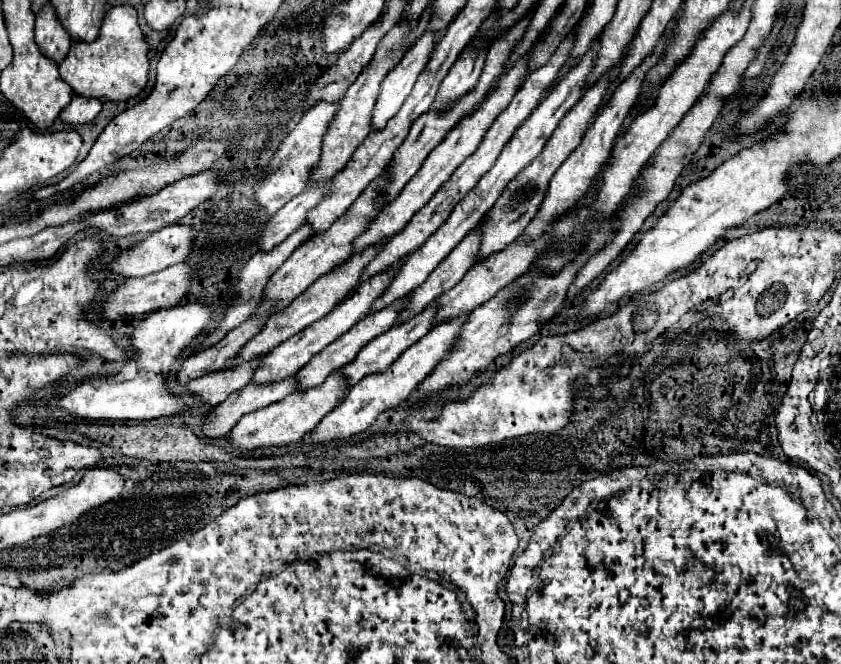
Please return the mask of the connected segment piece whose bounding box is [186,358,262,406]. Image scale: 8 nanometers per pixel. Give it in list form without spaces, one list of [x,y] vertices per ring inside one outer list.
[[[256,358],[252,362],[244,362],[244,364],[236,366],[232,370],[220,370],[220,372],[212,372],[202,378],[196,378],[196,380],[188,382],[186,392],[192,396],[198,396],[202,406],[218,406],[232,392],[250,384],[256,364],[260,364],[260,360],[262,358]]]

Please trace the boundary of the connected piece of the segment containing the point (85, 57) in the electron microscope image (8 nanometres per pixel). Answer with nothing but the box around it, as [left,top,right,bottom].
[58,6,148,100]

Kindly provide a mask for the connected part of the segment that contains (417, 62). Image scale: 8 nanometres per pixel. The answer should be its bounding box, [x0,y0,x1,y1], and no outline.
[370,32,440,132]

